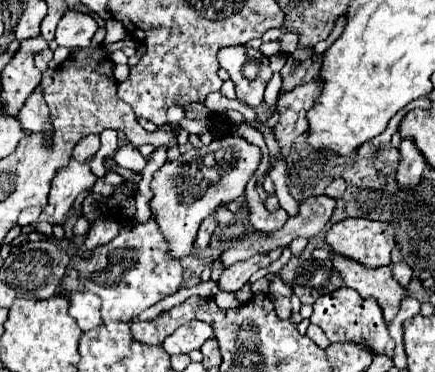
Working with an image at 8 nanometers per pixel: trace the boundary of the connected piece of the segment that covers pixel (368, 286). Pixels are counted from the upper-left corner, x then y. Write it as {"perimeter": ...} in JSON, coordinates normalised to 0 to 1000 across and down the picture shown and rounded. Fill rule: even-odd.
{"perimeter":[[[759,675],[754,696],[782,734],[795,772],[818,777],[828,798],[864,798],[864,809],[883,836],[887,868],[897,868],[910,852],[920,809],[924,798],[933,798],[933,777],[906,755],[897,718],[851,723],[828,702],[777,685],[768,675]]]}

